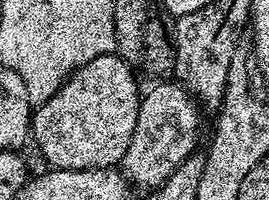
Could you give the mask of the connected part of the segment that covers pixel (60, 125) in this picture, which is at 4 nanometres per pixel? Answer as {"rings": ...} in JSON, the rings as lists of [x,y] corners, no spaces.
{"rings":[[[115,53],[94,57],[94,61],[76,68],[45,103],[33,110],[30,139],[33,144],[36,142],[49,168],[57,171],[107,171],[122,163],[134,134],[142,96],[142,88],[136,84],[136,75],[132,71],[135,71],[133,64]]]}

